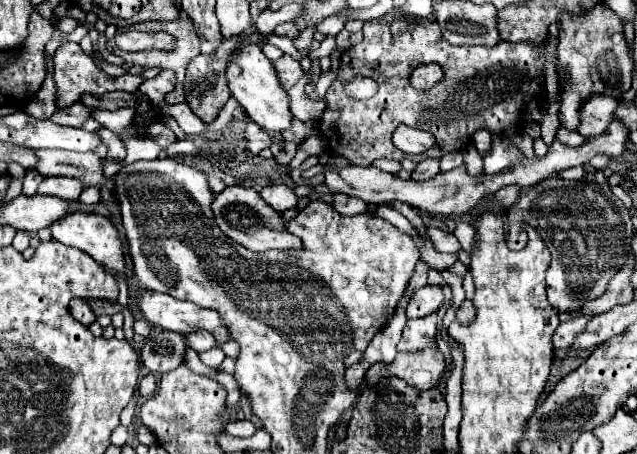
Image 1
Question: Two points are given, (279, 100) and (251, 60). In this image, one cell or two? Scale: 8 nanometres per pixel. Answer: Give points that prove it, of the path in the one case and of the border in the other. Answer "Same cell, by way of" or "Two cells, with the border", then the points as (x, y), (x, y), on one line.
Same cell, by way of (263, 93)

